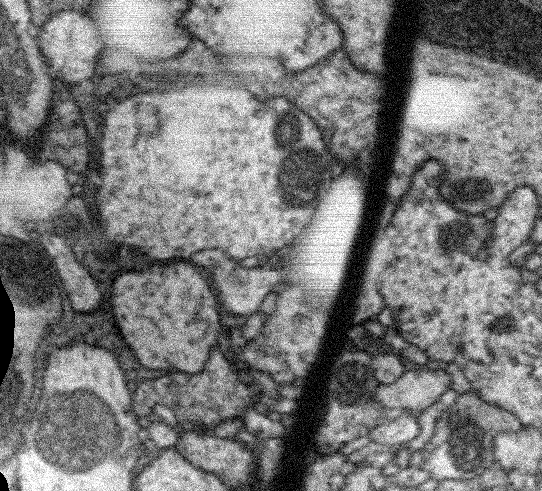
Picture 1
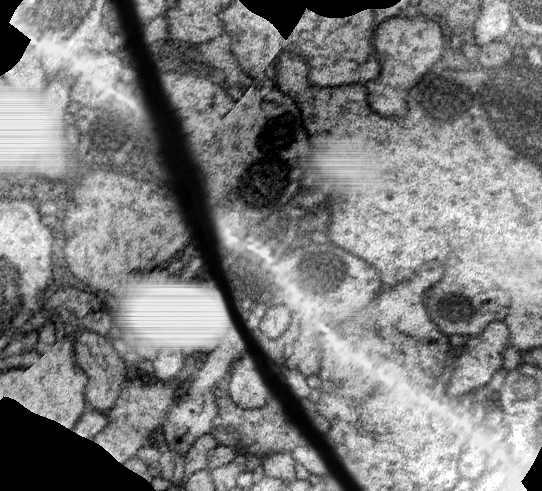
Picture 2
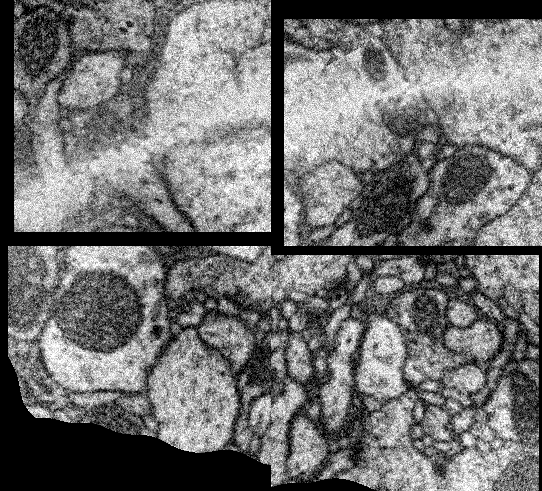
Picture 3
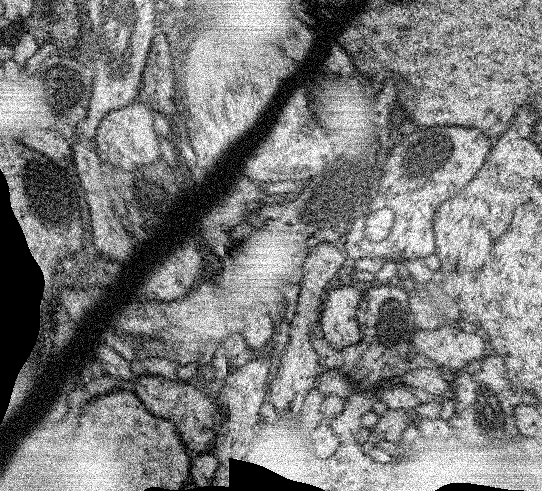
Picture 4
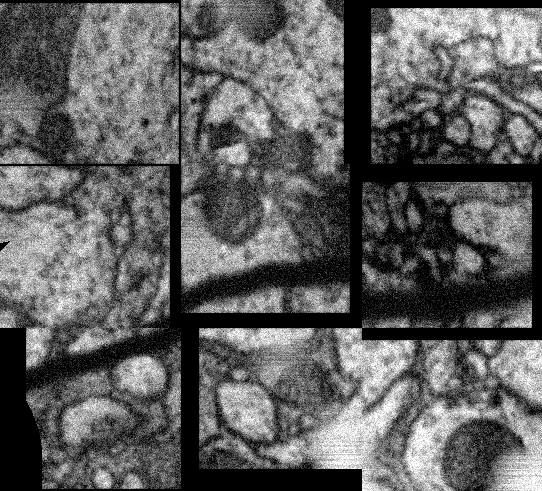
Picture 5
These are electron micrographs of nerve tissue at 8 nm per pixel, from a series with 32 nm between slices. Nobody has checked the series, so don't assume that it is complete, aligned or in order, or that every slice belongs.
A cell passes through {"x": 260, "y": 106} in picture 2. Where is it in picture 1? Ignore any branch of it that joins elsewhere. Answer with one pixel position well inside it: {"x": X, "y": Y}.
{"x": 193, "y": 175}

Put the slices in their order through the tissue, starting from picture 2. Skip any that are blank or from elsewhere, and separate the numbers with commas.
2, 4, 1, 3, 5

